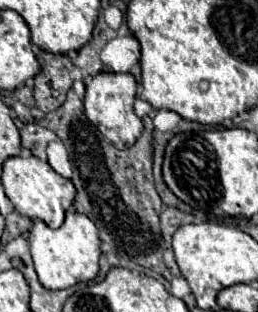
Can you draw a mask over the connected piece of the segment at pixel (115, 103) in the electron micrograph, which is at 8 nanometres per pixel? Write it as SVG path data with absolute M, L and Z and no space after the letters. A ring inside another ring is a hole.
M99 72L85 80L85 114L95 124L99 132L118 149L131 146L139 134L143 132L141 120L133 112L135 90L137 82L131 74L117 74L117 72Z

